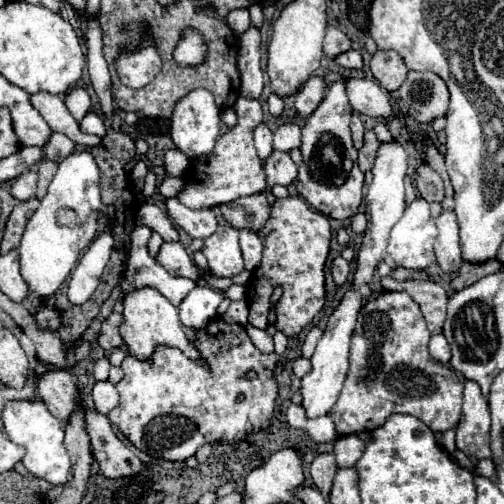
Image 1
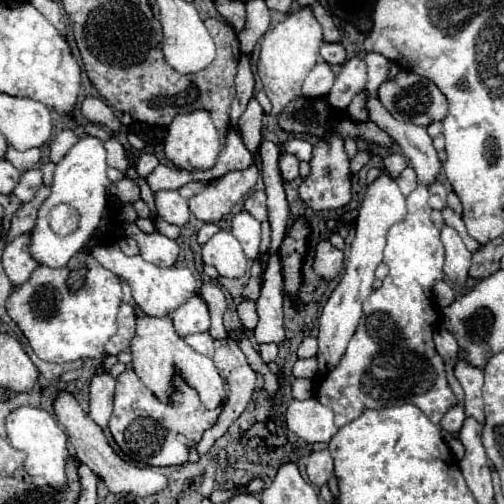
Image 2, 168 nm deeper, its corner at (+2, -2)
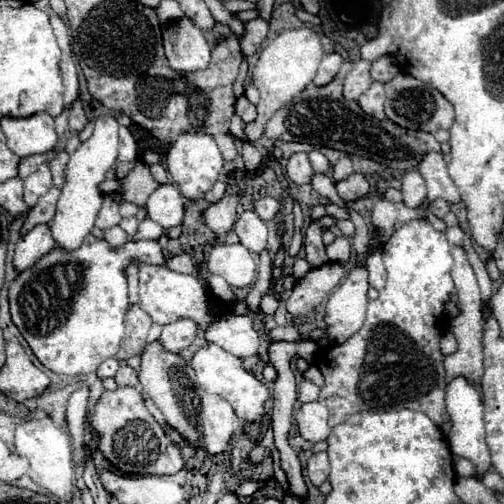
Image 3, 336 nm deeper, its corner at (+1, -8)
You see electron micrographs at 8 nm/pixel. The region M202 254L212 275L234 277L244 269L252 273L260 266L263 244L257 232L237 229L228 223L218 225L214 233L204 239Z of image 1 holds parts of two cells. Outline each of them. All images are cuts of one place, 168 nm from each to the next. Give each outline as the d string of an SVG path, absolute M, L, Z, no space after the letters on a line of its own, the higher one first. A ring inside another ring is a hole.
M229 223L225 226L218 225L214 233L204 239L202 254L206 257L209 271L216 277L234 277L245 269L239 244L239 229L234 228Z
M239 229L239 244L243 254L245 270L251 273L260 266L263 256L263 244L257 232L251 229Z

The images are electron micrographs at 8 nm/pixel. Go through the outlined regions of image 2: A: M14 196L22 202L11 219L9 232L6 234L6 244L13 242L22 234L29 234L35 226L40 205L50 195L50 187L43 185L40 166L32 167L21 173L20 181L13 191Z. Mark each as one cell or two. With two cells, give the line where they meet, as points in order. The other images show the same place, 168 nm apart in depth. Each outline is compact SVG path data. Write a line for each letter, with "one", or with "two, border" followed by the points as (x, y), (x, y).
A: two, border (43, 185), (31, 198), (22, 203)

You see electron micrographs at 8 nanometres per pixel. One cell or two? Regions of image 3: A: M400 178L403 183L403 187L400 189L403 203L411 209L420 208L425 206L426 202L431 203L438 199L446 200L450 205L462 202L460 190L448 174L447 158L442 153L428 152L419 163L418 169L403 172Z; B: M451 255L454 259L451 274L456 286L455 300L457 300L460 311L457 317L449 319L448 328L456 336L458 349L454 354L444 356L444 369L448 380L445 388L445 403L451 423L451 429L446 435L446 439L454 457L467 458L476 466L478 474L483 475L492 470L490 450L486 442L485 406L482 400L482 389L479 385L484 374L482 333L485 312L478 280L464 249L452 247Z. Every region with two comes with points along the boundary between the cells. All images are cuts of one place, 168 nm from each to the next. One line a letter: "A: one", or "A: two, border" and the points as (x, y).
A: two, border (418, 169), (425, 182), (426, 201)
B: two, border (448, 380), (457, 375), (464, 375), (471, 382), (478, 384)

